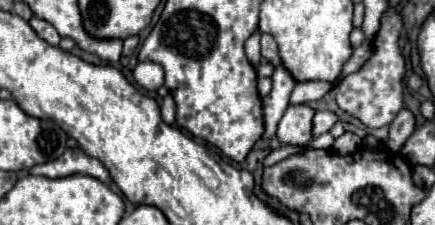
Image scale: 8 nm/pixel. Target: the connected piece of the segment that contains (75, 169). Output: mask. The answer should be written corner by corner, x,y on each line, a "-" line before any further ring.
68,148
60,158
32,166
30,174
46,176
46,178
64,178
70,174
86,174
92,178
98,178
104,184
110,184
110,172
104,168
104,164
98,158
88,156
80,148

